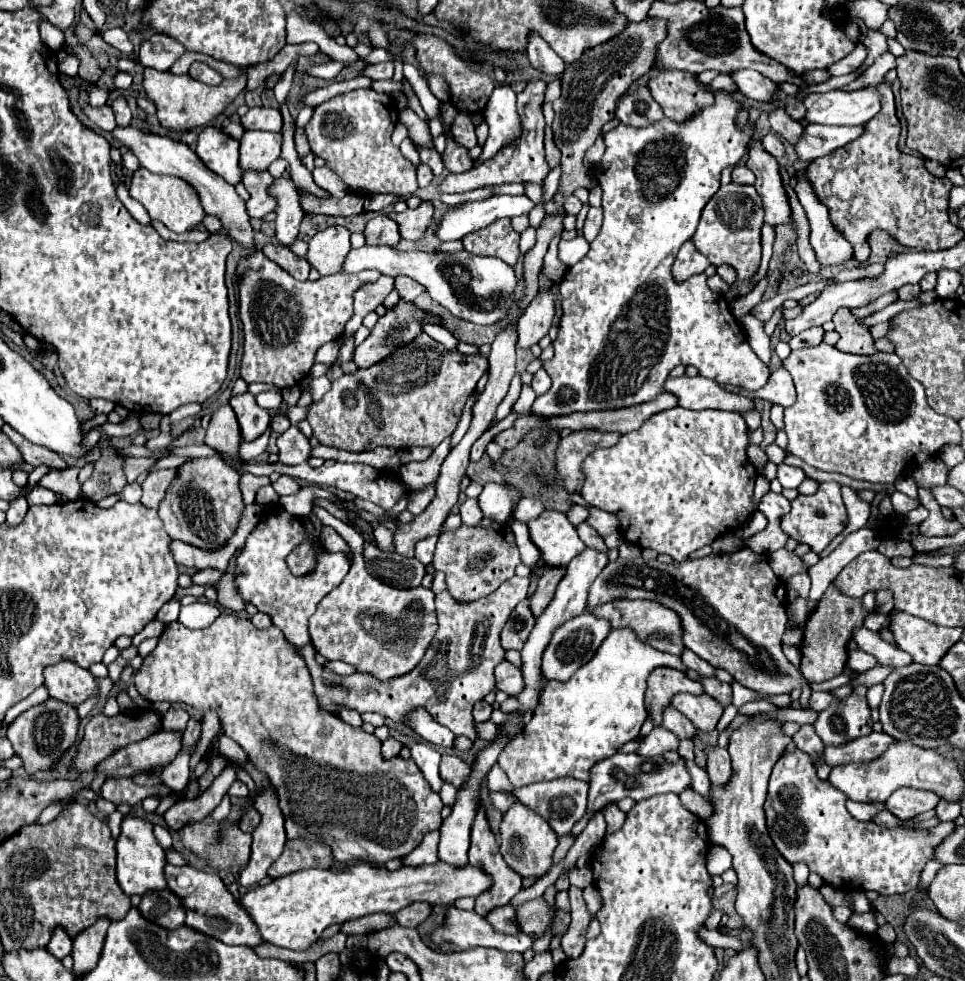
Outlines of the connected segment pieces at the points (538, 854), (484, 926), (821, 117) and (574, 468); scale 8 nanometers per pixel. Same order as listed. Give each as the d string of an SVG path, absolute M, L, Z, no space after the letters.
M516 801L506 813L500 823L500 853L510 869L514 869L518 875L526 877L542 877L552 867L552 855L558 845L556 833L550 829L544 819L534 815L532 809L524 807L520 801Z
M448 907L446 917L440 927L436 927L432 941L436 945L440 943L454 943L460 949L472 949L472 947L494 947L502 951L518 951L524 953L528 947L532 947L534 937L520 933L520 935L506 935L494 931L490 923L476 915L474 911L462 911L458 907Z
M870 87L860 91L826 91L802 95L806 121L822 125L862 125L880 109L880 95Z
M572 431L570 435L560 439L556 451L556 469L558 477L568 493L580 493L582 489L582 473L580 463L582 459L600 447L612 447L620 435L616 431Z

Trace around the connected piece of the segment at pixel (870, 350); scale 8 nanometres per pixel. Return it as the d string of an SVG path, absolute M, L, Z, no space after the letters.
M838 309L834 315L836 331L840 333L840 341L836 347L844 353L856 353L856 355L874 355L874 339L866 327L858 323L858 319L850 313L850 309Z

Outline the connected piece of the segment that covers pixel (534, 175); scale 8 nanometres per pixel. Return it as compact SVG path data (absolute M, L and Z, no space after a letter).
M532 81L526 85L522 93L518 93L518 115L522 123L522 135L520 139L514 139L508 147L502 147L502 151L496 153L496 157L484 161L480 167L474 167L464 173L448 175L440 189L442 193L464 193L470 189L478 189L484 185L496 185L496 183L542 183L542 179L548 175L548 165L544 161L544 115L542 115L542 103L544 103L544 91L548 83L546 81Z

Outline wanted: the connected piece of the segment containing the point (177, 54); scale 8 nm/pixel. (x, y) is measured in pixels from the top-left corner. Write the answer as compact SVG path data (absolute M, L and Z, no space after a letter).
M156 33L142 39L138 59L144 67L154 67L164 71L164 69L170 69L172 63L176 63L184 53L186 53L186 47L180 41L168 35Z

